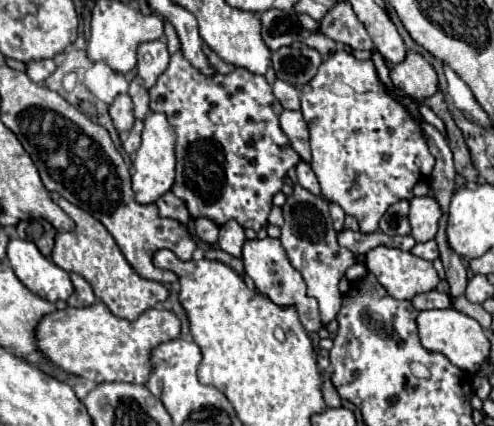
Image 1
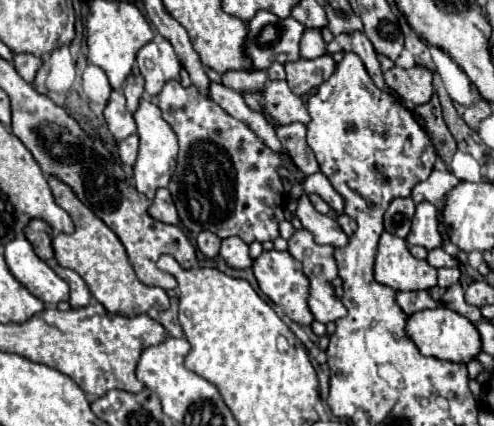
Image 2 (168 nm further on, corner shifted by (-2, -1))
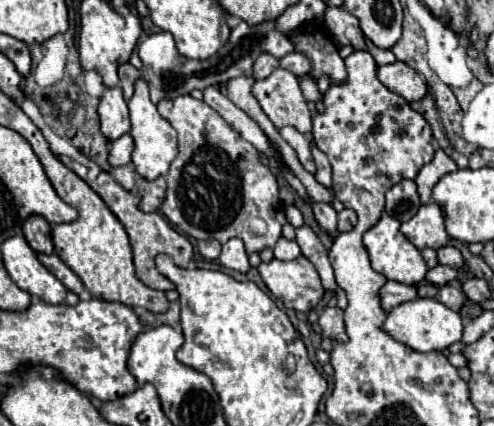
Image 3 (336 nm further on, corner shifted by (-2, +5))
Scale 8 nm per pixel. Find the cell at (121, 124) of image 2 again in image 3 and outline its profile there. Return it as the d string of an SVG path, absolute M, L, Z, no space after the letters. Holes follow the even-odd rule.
M114 86L104 90L98 104L98 116L100 116L100 130L110 142L130 132L128 106L126 100L122 98L122 88Z

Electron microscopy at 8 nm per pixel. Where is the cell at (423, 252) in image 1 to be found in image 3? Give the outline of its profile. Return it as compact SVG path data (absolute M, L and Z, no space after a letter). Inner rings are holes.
M444 246L444 248L440 248L440 250L438 250L438 260L440 260L440 264L450 266L450 268L456 268L456 270L464 266L464 258L462 258L460 250L454 248L454 246Z

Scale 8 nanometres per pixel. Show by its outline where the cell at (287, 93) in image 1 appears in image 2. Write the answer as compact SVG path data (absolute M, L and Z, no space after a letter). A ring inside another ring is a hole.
M274 80L266 86L266 110L276 120L276 124L290 124L290 122L310 122L310 114L300 96L296 96L286 80Z

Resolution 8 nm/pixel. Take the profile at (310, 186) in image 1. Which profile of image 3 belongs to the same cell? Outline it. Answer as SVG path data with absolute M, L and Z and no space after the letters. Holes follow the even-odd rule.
M312 204L312 210L314 210L314 218L320 230L326 232L328 236L336 236L338 234L336 210L330 204Z

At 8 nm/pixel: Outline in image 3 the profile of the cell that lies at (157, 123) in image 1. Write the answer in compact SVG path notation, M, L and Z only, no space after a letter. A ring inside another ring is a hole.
M136 80L134 82L134 96L128 102L130 108L130 136L134 138L134 154L132 154L132 164L136 166L136 172L146 178L146 180L154 180L158 176L164 176L172 164L172 160L178 154L178 144L176 144L176 130L170 126L170 122L166 122L156 106L150 102L150 94L148 94L148 86L144 80Z

